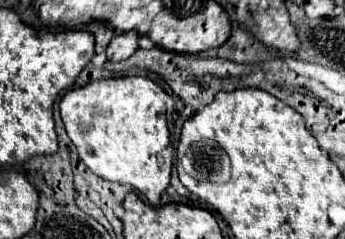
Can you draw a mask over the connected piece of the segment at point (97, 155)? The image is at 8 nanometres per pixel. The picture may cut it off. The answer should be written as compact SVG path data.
M127 76L95 80L83 88L69 90L59 106L65 132L87 168L103 180L133 186L151 206L157 206L169 186L175 156L169 122L171 96L145 76Z

